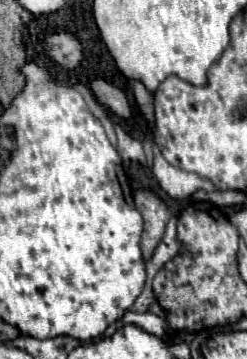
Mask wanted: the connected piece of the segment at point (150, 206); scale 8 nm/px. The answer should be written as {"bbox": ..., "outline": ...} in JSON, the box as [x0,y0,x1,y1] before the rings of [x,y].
{"bbox":[134,191,170,261],"outline":[[[136,191],[134,195],[136,209],[142,213],[144,219],[144,233],[142,233],[142,257],[148,261],[158,247],[158,241],[162,241],[166,223],[170,219],[170,211],[164,201],[160,201],[156,195],[150,191]]]}

